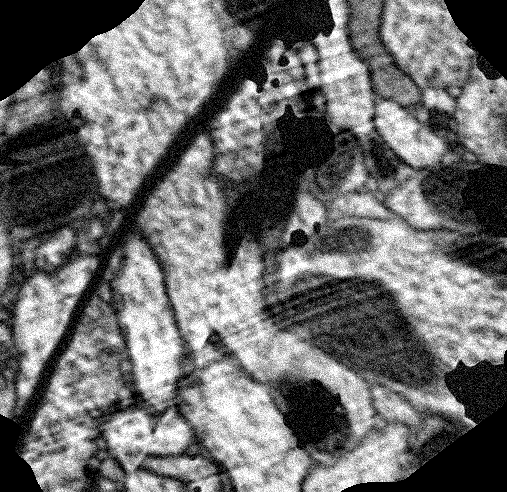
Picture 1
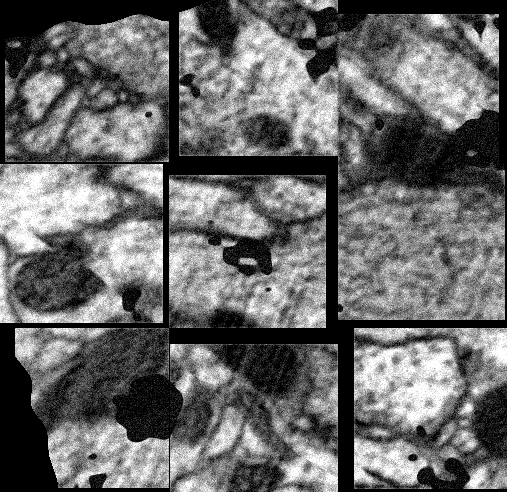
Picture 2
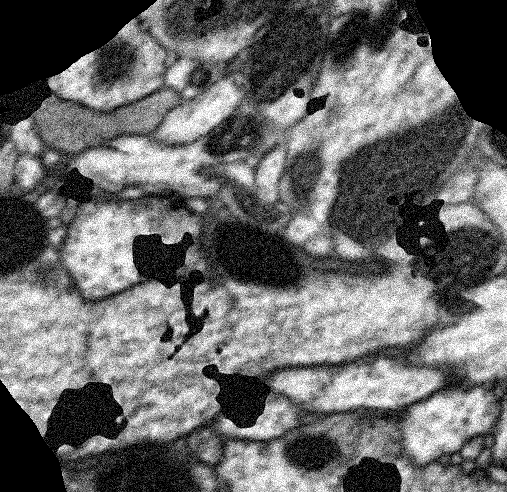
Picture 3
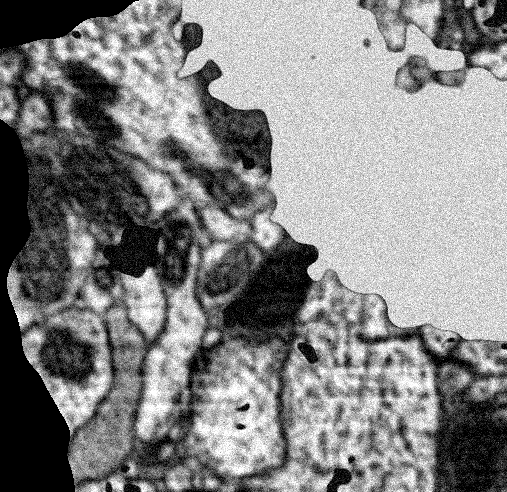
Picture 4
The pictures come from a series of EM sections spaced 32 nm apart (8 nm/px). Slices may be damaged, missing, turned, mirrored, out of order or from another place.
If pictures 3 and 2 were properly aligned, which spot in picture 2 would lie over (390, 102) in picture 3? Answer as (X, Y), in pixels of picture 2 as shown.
(104, 453)

